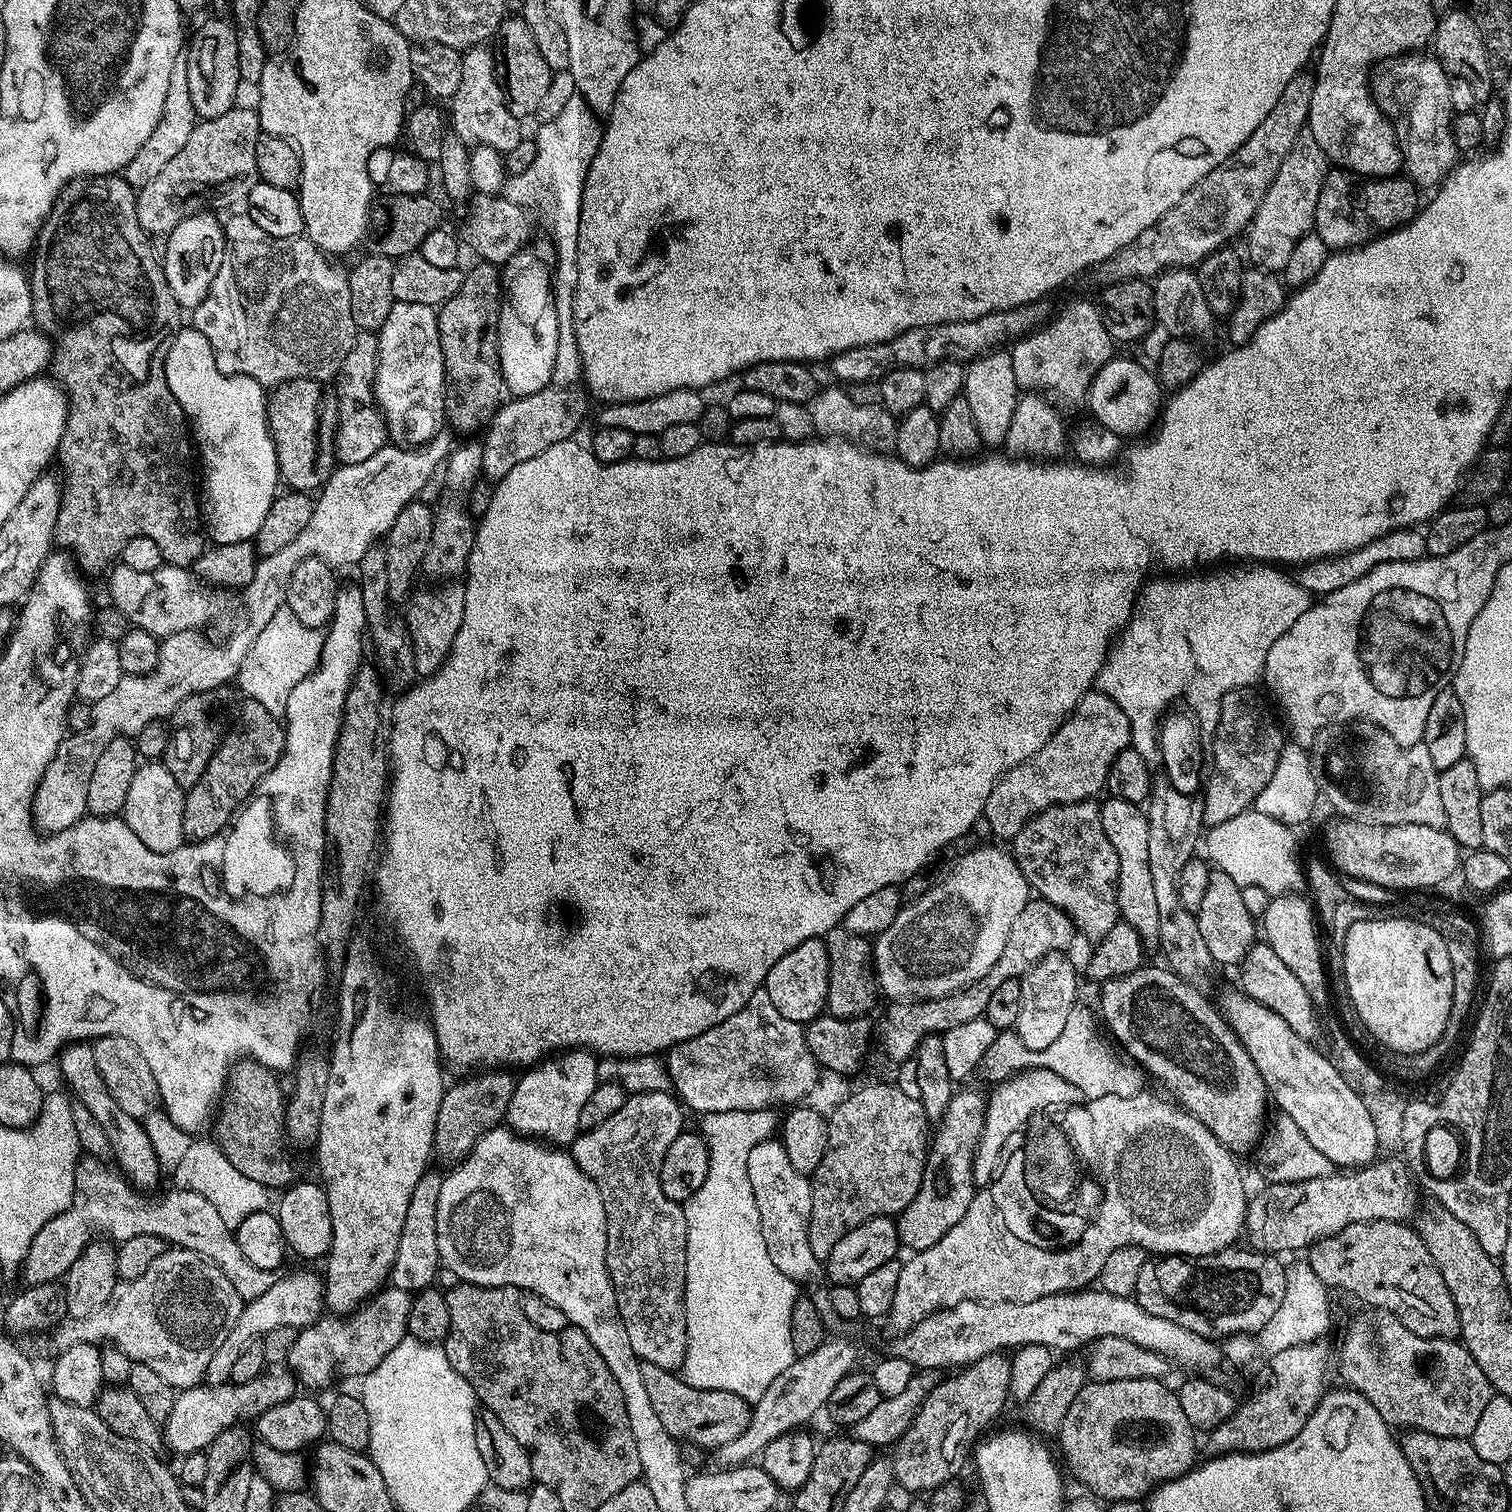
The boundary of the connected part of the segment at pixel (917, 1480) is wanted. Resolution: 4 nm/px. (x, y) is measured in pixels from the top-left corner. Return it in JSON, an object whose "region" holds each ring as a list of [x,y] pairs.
{"region":[[[992,1352],[949,1375],[952,1376],[949,1380],[936,1383],[912,1424],[891,1449],[892,1475],[899,1487],[901,1484],[912,1492],[908,1494],[927,1494],[942,1486],[942,1482],[961,1475],[959,1472],[967,1460],[969,1463],[974,1445],[993,1427],[991,1424],[1003,1410],[1004,1403],[1009,1403],[1011,1365],[1007,1355]]]}

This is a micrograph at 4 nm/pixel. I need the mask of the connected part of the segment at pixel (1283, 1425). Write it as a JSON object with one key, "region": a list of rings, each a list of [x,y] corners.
{"region":[[[1327,1343],[1303,1344],[1282,1354],[1274,1354],[1256,1376],[1257,1388],[1237,1403],[1226,1422],[1211,1429],[1208,1436],[1209,1457],[1230,1452],[1267,1452],[1290,1442],[1306,1426],[1308,1416],[1320,1405],[1328,1380]]]}

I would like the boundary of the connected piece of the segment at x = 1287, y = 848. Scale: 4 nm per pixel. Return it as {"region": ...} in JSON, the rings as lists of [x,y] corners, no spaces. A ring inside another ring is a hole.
{"region":[[[1249,810],[1230,818],[1230,822],[1211,825],[1203,837],[1202,848],[1208,851],[1207,859],[1219,871],[1234,878],[1241,888],[1262,886],[1262,890],[1272,896],[1282,896],[1286,892],[1299,893],[1305,887],[1306,872],[1296,853],[1296,840],[1292,832],[1293,829],[1281,820]]]}

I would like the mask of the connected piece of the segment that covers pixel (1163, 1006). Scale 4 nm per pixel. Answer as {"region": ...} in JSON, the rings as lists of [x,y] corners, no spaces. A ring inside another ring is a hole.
{"region":[[[1142,966],[1138,970],[1131,972],[1128,976],[1123,976],[1117,980],[1103,981],[1103,983],[1099,985],[1100,1012],[1104,1015],[1104,1020],[1108,1023],[1108,1028],[1112,1031],[1113,1038],[1141,1064],[1139,1067],[1143,1069],[1145,1073],[1148,1071],[1149,1074],[1169,1092],[1167,1095],[1171,1097],[1183,1111],[1187,1112],[1189,1116],[1192,1116],[1198,1122],[1202,1122],[1202,1126],[1209,1128],[1214,1134],[1214,1138],[1218,1138],[1218,1142],[1225,1144],[1233,1153],[1241,1154],[1240,1152],[1246,1151],[1252,1143],[1255,1145],[1257,1141],[1263,1137],[1266,1131],[1266,1120],[1264,1124],[1264,1115],[1267,1114],[1268,1108],[1270,1109],[1270,1097],[1267,1086],[1262,1082],[1262,1074],[1258,1074],[1258,1066],[1254,1066],[1250,1054],[1246,1054],[1246,1050],[1240,1044],[1240,1039],[1238,1039],[1231,1028],[1229,1028],[1226,1021],[1224,1021],[1224,1017],[1220,1015],[1219,1011],[1217,1011],[1213,1005],[1211,1008],[1211,1006],[1192,989],[1195,987],[1193,987],[1191,983],[1181,979],[1180,976],[1176,975],[1176,973],[1167,966],[1161,966],[1161,968],[1148,967],[1149,966]]]}

